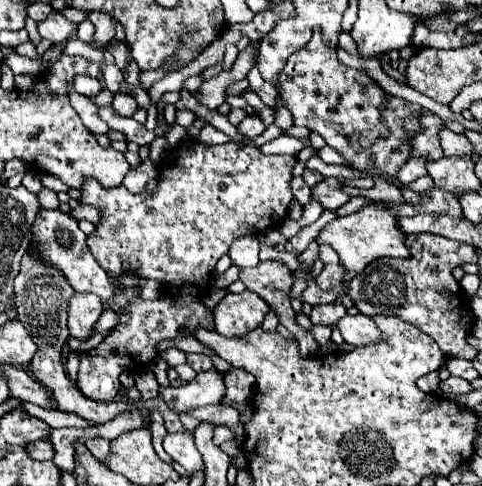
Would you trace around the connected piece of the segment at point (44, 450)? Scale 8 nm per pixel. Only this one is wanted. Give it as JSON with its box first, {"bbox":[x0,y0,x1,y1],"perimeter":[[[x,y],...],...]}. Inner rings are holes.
{"bbox":[26,439,54,459],"perimeter":[[[40,439],[40,441],[32,441],[32,443],[28,443],[26,447],[26,453],[30,455],[30,457],[34,457],[34,459],[42,459],[42,457],[54,457],[54,445],[50,443],[50,441],[46,441],[46,439]]]}

